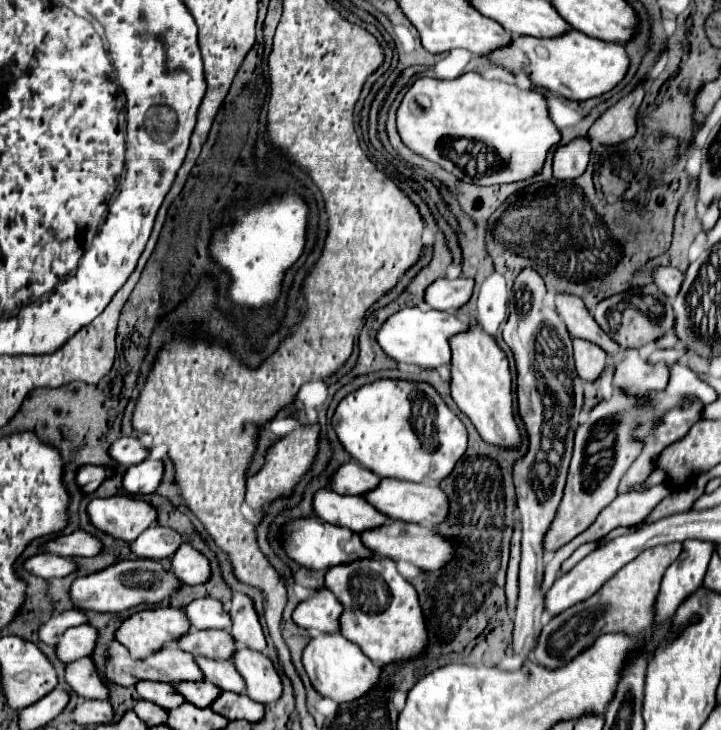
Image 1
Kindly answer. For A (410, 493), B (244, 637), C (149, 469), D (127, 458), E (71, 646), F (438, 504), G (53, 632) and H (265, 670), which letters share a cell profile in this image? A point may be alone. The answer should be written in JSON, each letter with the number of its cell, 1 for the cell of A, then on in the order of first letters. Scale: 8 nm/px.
{"A":1,"B":2,"C":3,"D":4,"E":5,"F":1,"G":6,"H":7}

